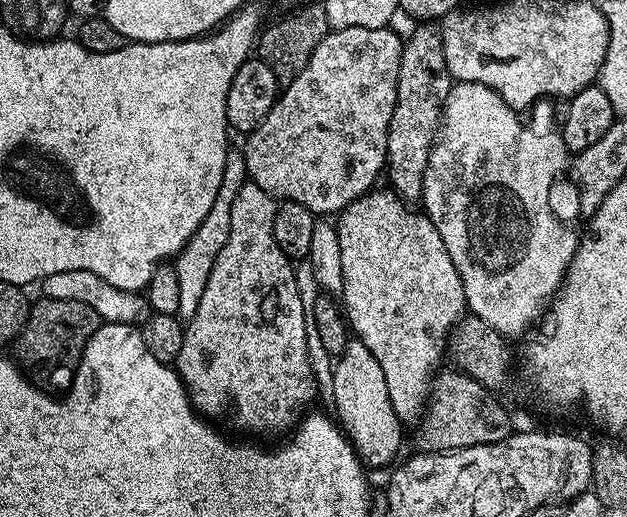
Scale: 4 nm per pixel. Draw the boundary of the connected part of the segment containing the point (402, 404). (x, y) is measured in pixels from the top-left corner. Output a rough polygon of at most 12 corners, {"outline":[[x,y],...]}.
{"outline":[[422,210],[337,215],[343,314],[403,425],[422,419],[461,277]]}

